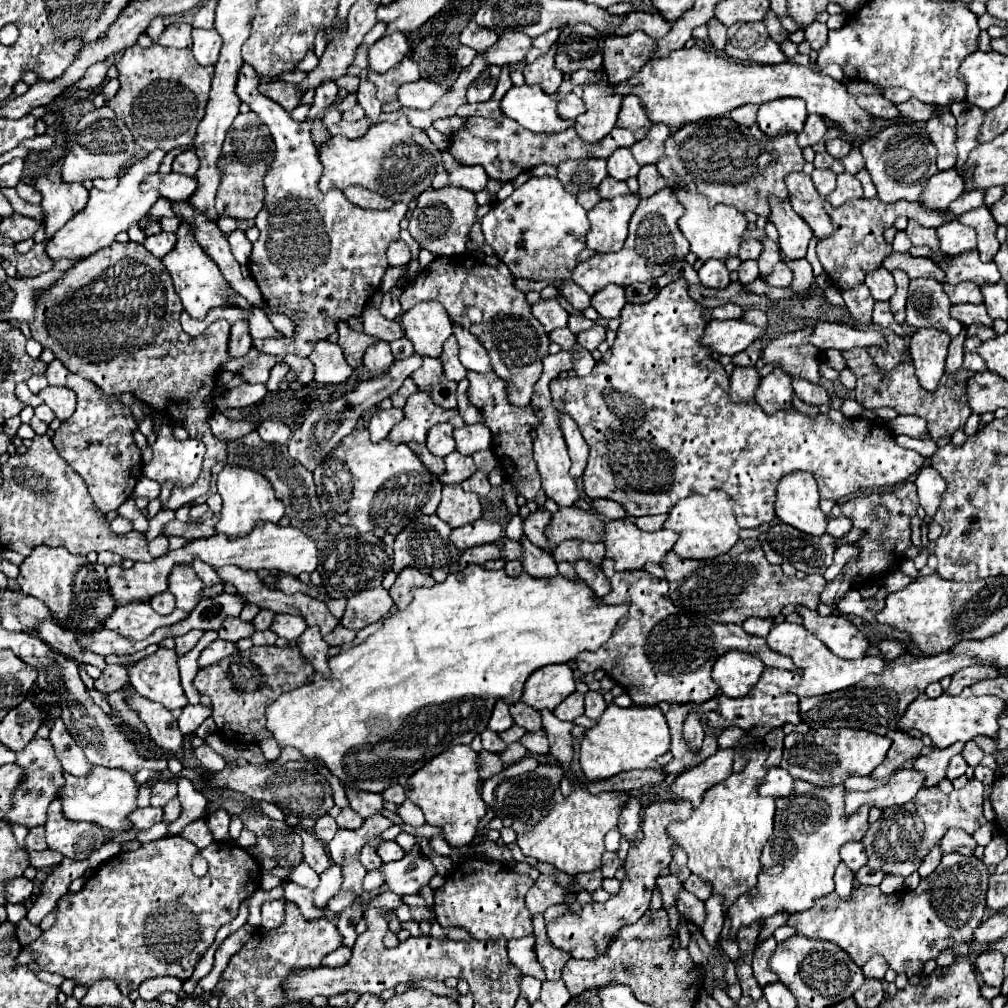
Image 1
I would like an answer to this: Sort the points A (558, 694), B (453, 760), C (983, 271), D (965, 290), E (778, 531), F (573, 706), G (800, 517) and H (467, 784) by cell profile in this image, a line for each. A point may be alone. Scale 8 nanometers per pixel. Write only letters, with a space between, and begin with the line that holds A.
A
B H
C
D
E
F
G

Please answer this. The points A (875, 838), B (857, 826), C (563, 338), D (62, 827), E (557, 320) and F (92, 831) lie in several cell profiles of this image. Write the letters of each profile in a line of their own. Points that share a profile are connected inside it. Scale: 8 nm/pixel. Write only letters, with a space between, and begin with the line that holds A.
A
B
C
D F
E

